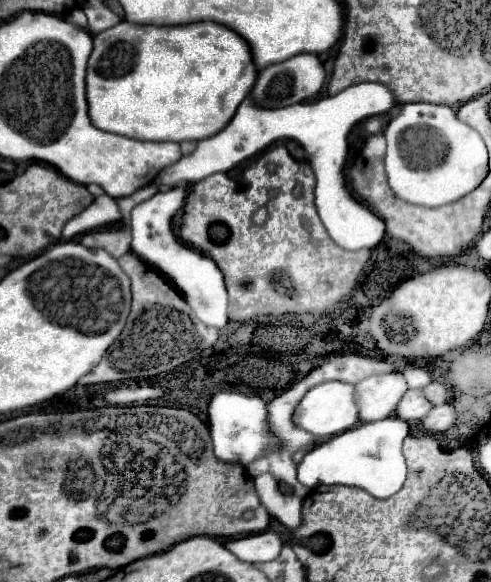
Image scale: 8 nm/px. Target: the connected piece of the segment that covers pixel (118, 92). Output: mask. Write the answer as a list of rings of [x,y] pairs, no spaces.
[[[122,22],[94,36],[94,50],[86,70],[86,102],[90,122],[112,134],[134,140],[184,142],[218,134],[234,116],[238,104],[256,82],[256,66],[242,36],[216,22],[186,26],[138,26]]]

